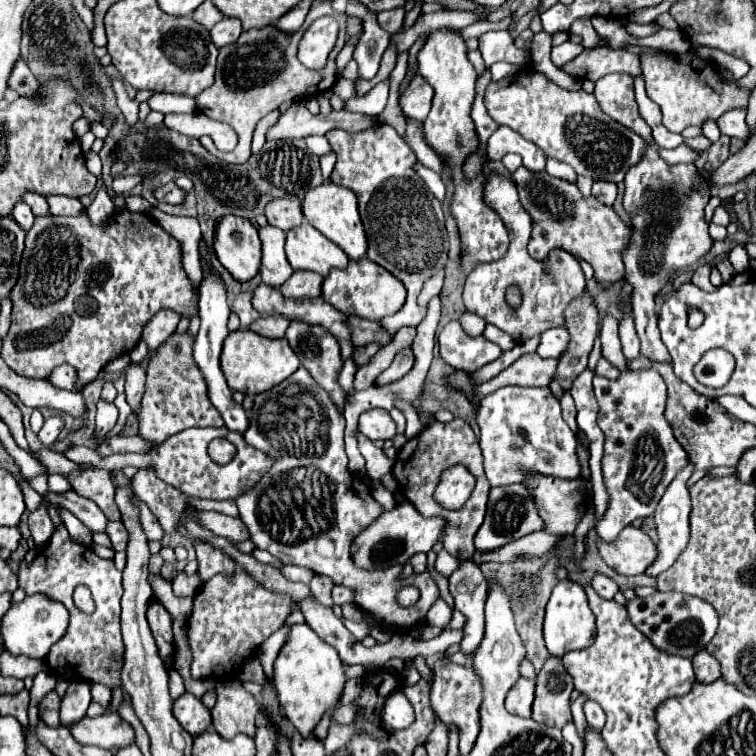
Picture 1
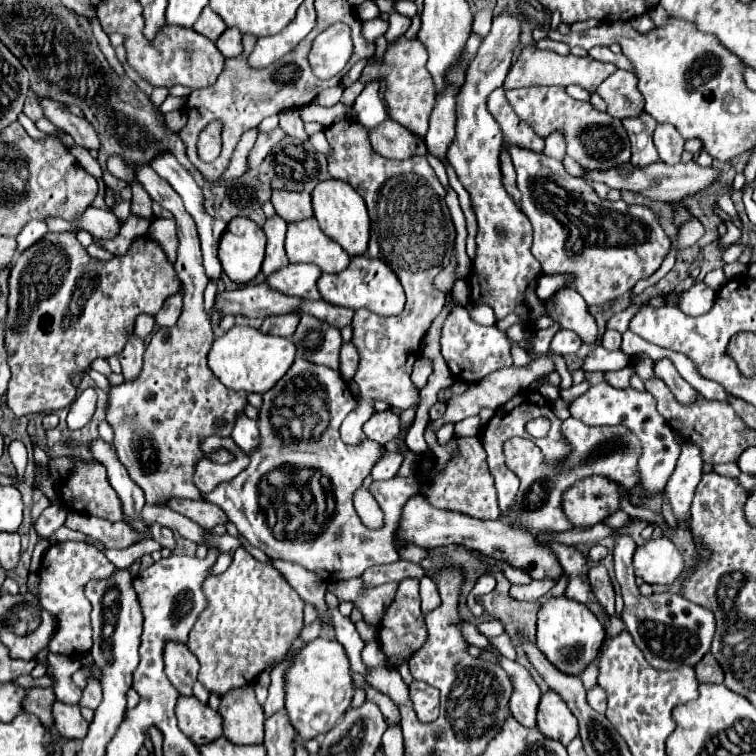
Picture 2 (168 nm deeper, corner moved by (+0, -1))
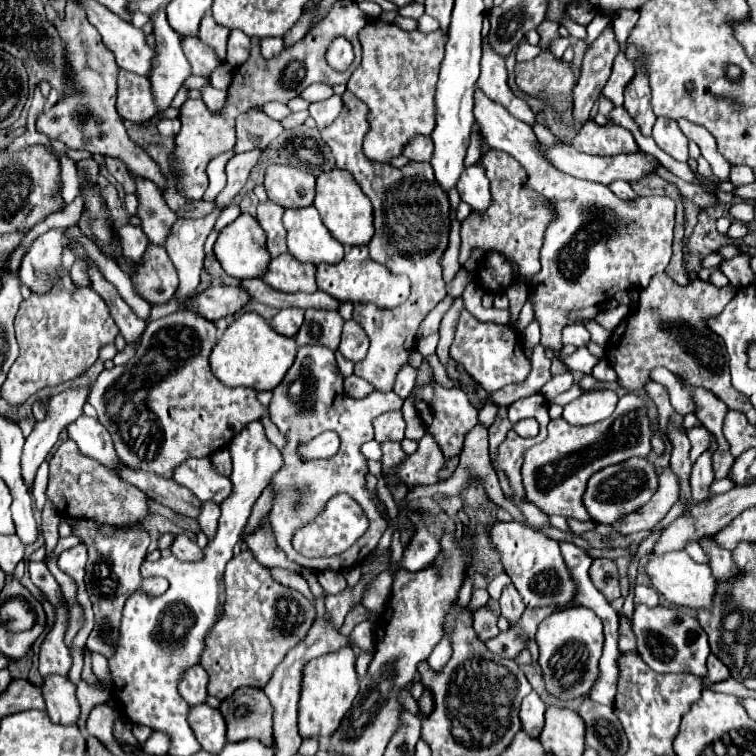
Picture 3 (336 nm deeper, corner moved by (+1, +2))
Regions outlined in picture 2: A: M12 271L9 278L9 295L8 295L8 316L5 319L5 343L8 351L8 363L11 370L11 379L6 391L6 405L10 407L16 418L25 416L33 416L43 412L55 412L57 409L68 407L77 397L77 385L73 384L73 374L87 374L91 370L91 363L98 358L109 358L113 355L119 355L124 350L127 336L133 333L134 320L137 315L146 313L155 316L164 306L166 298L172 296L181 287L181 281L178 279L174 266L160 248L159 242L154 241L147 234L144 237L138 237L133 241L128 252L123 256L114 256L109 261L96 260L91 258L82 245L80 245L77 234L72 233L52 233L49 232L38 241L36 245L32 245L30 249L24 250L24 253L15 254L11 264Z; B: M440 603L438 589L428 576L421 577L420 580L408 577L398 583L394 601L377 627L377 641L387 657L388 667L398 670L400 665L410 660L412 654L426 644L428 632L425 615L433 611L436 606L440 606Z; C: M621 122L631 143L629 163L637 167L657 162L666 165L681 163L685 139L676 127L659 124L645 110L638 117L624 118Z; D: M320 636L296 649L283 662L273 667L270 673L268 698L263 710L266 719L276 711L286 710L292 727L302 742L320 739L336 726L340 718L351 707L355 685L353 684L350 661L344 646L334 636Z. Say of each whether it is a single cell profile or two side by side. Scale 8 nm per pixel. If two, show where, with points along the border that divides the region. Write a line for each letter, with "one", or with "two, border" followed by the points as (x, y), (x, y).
A: one
B: two, border (419, 580), (420, 608), (424, 615)
C: two, border (659, 124), (652, 133), (653, 144), (659, 161)
D: two, border (300, 650), (284, 674), (285, 708)

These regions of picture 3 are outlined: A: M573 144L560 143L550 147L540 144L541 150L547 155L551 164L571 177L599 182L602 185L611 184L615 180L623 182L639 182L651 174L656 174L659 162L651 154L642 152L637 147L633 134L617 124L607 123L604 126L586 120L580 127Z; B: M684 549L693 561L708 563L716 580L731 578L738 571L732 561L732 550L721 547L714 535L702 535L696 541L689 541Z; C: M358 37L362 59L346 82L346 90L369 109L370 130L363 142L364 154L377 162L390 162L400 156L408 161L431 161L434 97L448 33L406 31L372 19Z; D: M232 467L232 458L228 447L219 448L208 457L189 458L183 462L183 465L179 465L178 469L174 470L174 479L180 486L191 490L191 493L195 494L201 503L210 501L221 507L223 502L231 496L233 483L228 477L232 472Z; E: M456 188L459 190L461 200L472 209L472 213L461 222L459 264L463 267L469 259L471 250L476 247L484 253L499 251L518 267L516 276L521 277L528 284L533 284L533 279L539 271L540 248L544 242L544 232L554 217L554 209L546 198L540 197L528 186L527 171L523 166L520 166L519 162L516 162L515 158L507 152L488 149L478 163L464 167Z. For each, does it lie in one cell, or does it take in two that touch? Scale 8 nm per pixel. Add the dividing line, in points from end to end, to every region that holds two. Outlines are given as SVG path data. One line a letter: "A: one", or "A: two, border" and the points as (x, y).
A: two, border (571, 146), (579, 151), (601, 156), (639, 151)
B: two, border (697, 540), (702, 551), (707, 556), (708, 562)
C: two, border (429, 136), (415, 134), (402, 148), (401, 155)
D: two, border (208, 457), (213, 468), (227, 477)
E: two, border (479, 162), (489, 180), (491, 203), (484, 211), (472, 211)

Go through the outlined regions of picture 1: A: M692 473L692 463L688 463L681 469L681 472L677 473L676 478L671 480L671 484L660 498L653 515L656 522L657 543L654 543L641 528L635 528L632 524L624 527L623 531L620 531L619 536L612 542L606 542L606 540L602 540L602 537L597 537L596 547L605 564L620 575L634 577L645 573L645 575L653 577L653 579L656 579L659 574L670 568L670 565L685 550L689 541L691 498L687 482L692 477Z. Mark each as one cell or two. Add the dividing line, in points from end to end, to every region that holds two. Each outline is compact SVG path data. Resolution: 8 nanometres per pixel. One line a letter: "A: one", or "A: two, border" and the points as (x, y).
A: two, border (657, 543), (655, 557), (644, 570), (645, 572)

